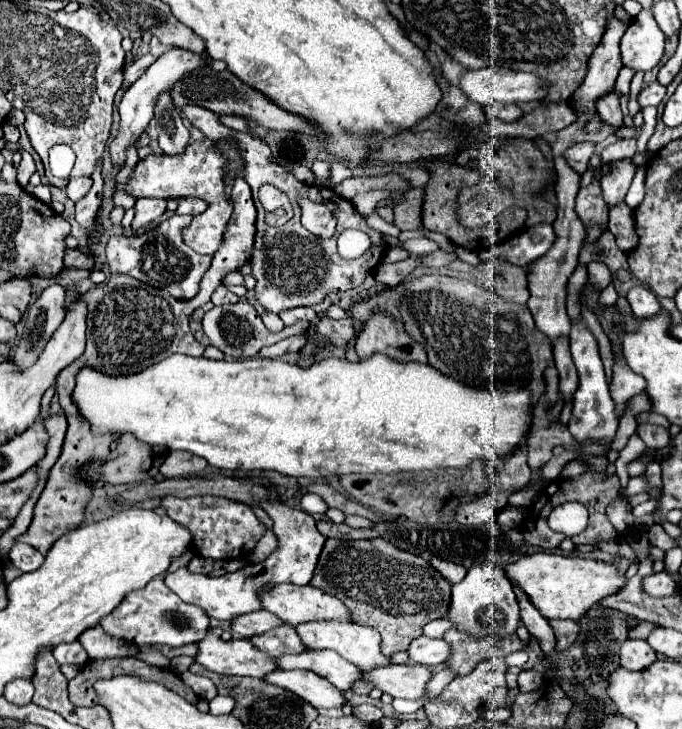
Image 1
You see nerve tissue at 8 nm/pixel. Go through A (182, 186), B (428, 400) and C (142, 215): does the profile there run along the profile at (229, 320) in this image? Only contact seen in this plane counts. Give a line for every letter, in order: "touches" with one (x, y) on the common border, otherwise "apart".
A: apart
B: touches (241, 358)
C: apart

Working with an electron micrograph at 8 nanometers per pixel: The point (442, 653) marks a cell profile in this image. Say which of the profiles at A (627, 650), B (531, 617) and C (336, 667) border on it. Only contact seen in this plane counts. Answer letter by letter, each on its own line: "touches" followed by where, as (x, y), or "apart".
A: apart
B: apart
C: apart

